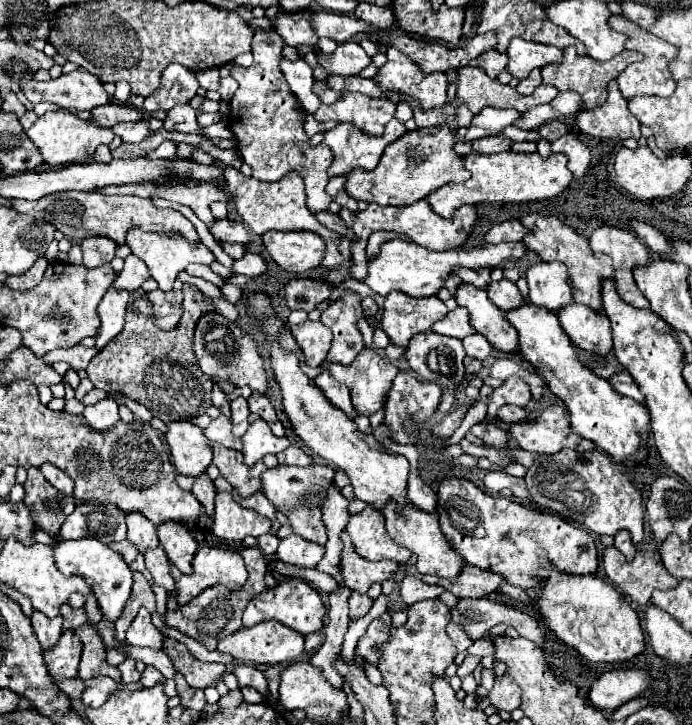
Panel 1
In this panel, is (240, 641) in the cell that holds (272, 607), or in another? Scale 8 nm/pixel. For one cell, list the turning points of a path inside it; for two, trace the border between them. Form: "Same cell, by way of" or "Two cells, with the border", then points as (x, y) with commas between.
Two cells, with the border (243, 626), (251, 627), (262, 623), (262, 621), (274, 620), (304, 636)

